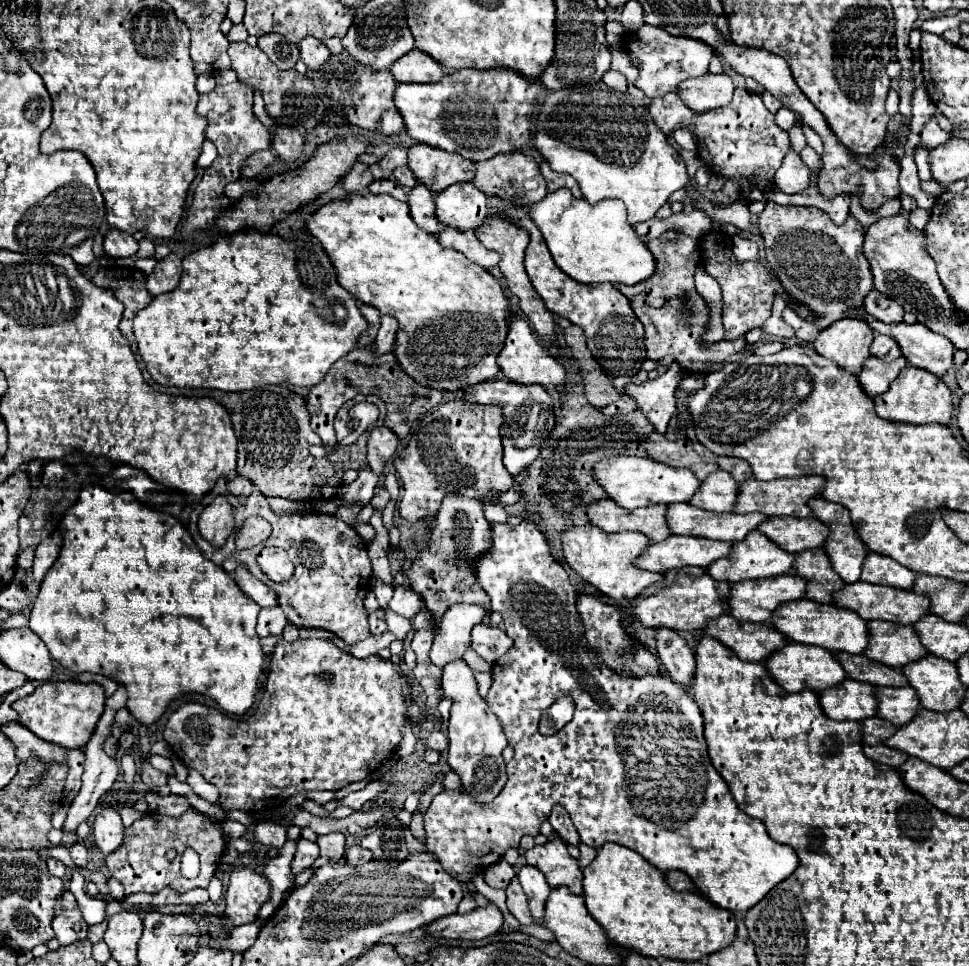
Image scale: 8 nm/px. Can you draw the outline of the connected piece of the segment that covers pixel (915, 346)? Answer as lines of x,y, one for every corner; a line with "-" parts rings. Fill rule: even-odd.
862,310
848,312
848,316
862,316
870,324
870,328
878,334
892,336
898,344
902,354
908,358
908,362
916,368
924,368
936,376
944,376
952,368
952,344
944,340
944,336
936,336
928,326
916,322
916,324
882,324
878,320
872,320

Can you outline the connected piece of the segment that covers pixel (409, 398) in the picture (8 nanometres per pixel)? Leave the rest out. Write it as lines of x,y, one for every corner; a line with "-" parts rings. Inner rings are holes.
374,344
370,346
358,346
352,352
348,352
344,358
340,358
332,370
328,372
328,376
310,388
308,398
306,398
306,406
312,418
312,430
324,440
324,446
336,446
336,432
334,432
334,416
338,412
338,408
354,398
356,394
376,394
386,402
386,426
392,428
400,440
404,440
412,428
412,424
416,420
422,420
430,410
434,410
440,404
442,392
436,388
426,388
422,384
418,384
416,380
412,380
404,368
400,366
400,362
396,360
396,352
392,346
390,352
386,354
376,354

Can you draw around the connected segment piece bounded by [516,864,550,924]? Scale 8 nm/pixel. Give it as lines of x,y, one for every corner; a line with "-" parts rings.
518,866
516,870
516,878
520,880
526,896
528,896
528,902
530,902
530,912
534,916
534,920
538,924
542,924
542,908
544,908
544,900
548,898
548,892
550,892
550,884
544,880
544,874
538,870
538,868
532,868
532,866

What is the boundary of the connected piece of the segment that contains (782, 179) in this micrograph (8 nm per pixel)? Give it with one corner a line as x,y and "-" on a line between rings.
794,150
784,156
782,168
774,176
774,186
786,194
796,194
810,186
810,170
802,164

